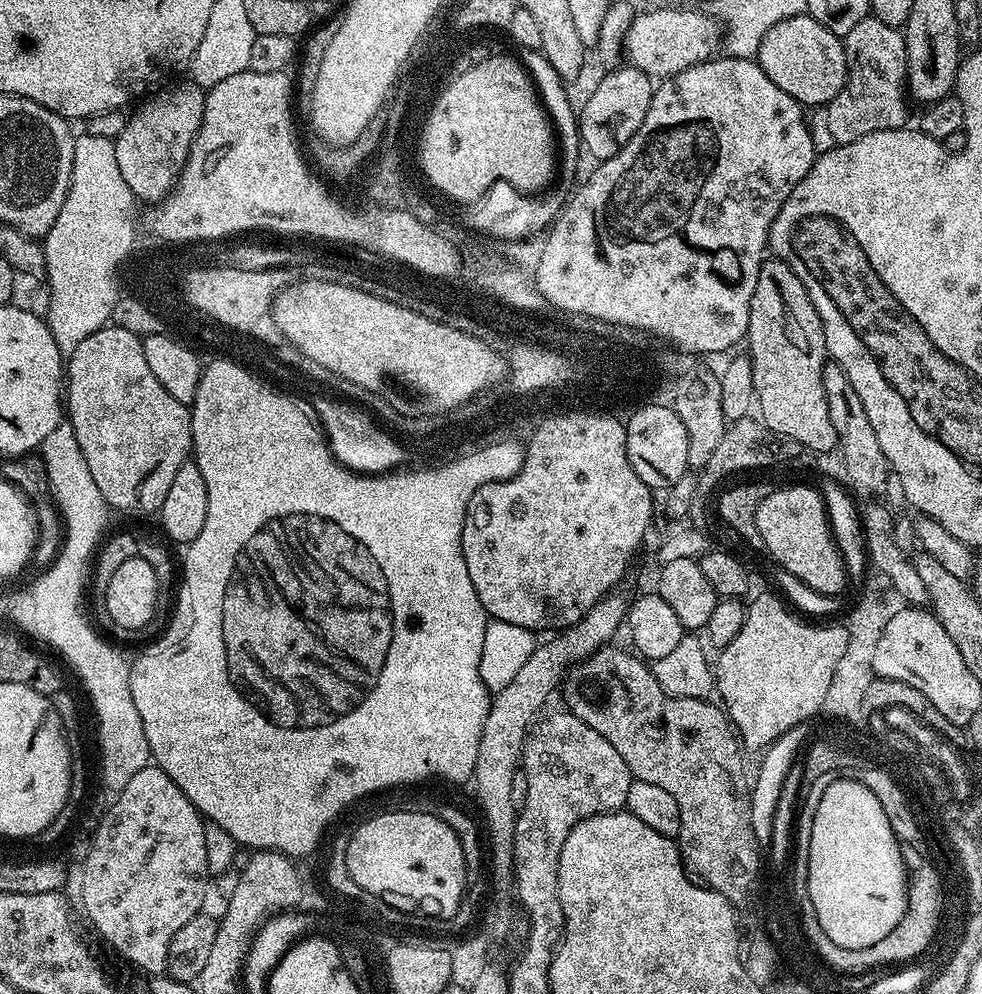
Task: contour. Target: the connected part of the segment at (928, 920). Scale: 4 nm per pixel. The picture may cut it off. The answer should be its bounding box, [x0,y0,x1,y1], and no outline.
[844,845,941,973]

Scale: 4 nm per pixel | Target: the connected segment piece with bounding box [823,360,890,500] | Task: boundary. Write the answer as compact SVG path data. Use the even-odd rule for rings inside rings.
M833 360L827 361L824 365L823 389L826 390L828 417L834 425L838 453L840 452L844 464L847 480L845 483L849 486L851 493L855 497L862 497L862 500L881 497L878 495L885 492L888 476L890 480L888 460L882 453L877 434L869 423L858 392L851 386L845 372Z

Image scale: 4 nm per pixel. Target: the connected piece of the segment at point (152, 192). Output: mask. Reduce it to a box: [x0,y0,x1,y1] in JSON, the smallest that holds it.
[114,82,206,202]

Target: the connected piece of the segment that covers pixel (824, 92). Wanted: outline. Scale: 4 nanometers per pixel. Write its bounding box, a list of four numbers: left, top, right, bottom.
[755,14,848,106]

